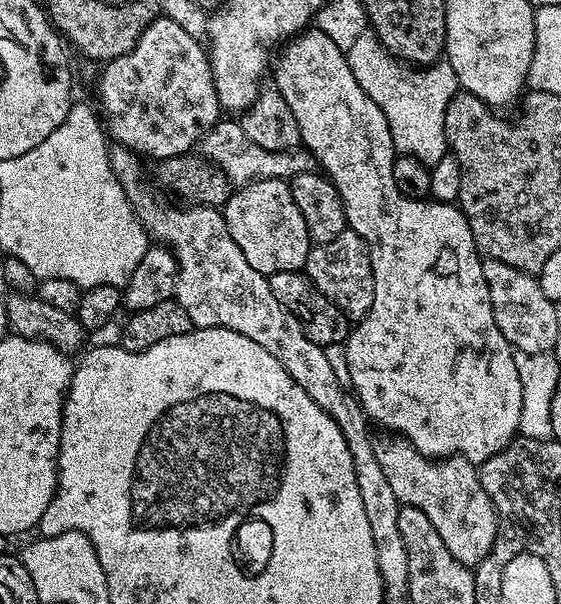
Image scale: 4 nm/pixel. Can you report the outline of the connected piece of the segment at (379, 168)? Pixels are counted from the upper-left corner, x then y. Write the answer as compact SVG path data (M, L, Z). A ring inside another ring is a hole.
M310 27L298 33L281 51L281 58L278 61L276 58L275 61L277 74L274 75L272 84L277 92L283 95L283 99L287 99L287 107L291 107L291 111L295 115L295 123L299 123L301 145L316 157L318 166L339 191L345 208L346 226L356 231L365 240L366 247L369 248L371 275L375 283L375 291L373 298L369 301L367 315L352 326L349 340L344 342L347 367L350 368L348 384L351 386L357 402L363 407L363 411L374 426L382 425L385 429L394 429L397 432L394 434L400 435L425 457L444 459L459 456L474 463L487 460L492 453L507 448L509 442L514 440L519 427L519 411L523 407L523 387L519 383L519 371L515 371L515 359L513 358L515 350L503 335L503 331L499 331L499 323L495 323L495 311L491 311L491 291L487 291L487 279L483 279L483 267L481 266L483 257L477 252L477 244L471 235L471 227L467 223L467 219L456 204L432 199L424 201L411 199L397 190L393 178L395 150L391 131L387 127L387 115L383 115L383 111L379 111L379 107L375 104L375 99L371 99L371 95L367 95L367 91L363 91L363 87L359 87L359 83L355 83L355 75L351 75L346 50L338 47L318 27Z

